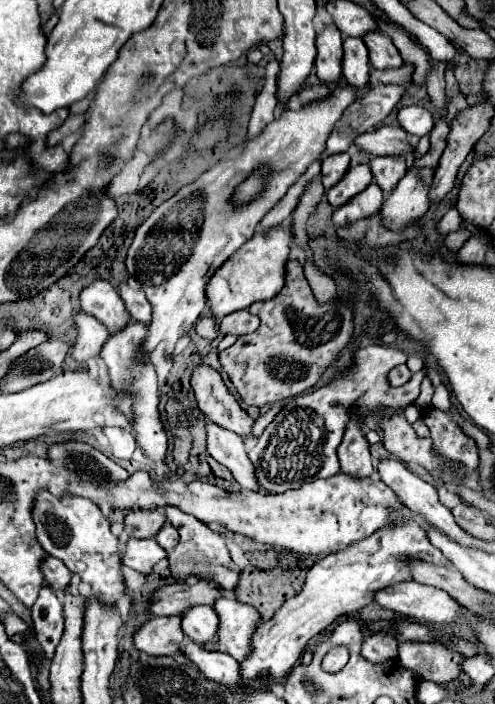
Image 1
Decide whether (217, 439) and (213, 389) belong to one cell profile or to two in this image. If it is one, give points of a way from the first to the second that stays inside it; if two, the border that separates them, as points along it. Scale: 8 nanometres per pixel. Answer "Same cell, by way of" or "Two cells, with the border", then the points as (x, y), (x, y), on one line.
Two cells, with the border (210, 421), (228, 431), (232, 431), (233, 434), (240, 435), (240, 437), (246, 440)

